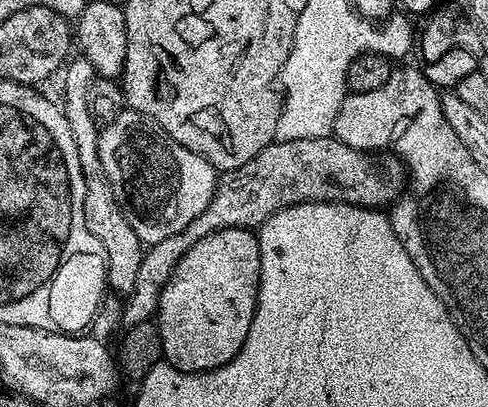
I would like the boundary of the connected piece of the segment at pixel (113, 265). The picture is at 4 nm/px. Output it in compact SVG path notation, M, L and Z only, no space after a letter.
M73 58L62 71L62 76L64 75L62 110L70 125L70 133L74 133L74 145L78 145L78 157L82 161L82 173L86 181L86 221L94 237L102 241L102 249L106 249L108 287L111 290L129 293L138 281L138 271L142 269L146 247L140 242L138 233L134 233L130 221L126 221L126 213L120 208L118 197L102 165L99 153L101 128L98 126L95 113L92 112L92 85L96 82L98 74L89 59L76 58Z

